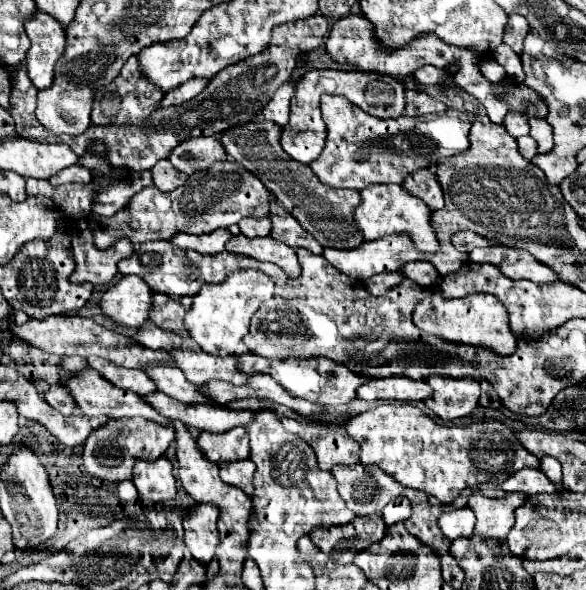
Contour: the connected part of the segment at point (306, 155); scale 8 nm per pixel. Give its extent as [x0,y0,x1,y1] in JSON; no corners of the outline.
[281,69,405,165]

